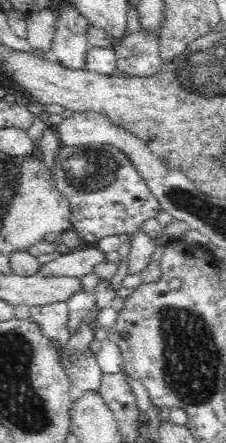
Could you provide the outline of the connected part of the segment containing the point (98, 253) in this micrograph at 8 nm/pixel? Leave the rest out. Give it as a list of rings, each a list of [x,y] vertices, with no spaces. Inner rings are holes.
[[[93,246],[80,251],[72,250],[39,267],[39,276],[83,278],[94,271],[95,265],[107,261],[106,253]]]

